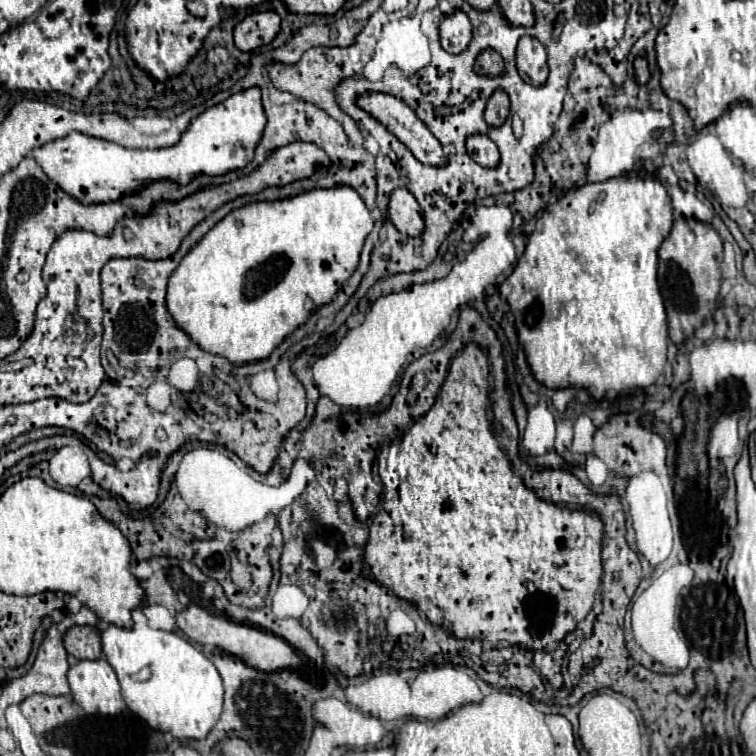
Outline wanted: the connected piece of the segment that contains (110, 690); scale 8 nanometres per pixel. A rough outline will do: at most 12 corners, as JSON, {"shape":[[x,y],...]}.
{"shape":[[104,657],[72,665],[68,683],[88,715],[114,717],[126,707]]}

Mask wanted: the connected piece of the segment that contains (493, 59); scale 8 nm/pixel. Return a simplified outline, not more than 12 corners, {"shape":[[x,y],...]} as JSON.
{"shape":[[498,51],[478,55],[474,71],[486,77],[504,75]]}

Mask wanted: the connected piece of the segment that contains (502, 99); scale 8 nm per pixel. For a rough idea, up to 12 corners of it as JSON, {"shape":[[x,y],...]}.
{"shape":[[496,91],[486,105],[484,119],[500,127],[510,109],[508,95]]}

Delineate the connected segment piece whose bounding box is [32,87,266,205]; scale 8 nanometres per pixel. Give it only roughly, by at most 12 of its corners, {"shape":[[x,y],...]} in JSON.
{"shape":[[250,87],[198,115],[172,147],[74,131],[36,147],[82,205],[186,185],[254,159],[266,115]]}

